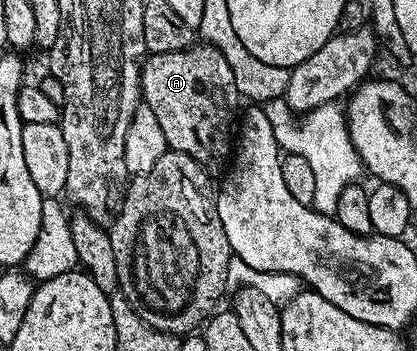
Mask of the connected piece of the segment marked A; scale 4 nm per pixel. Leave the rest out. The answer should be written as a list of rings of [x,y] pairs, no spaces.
[[[192,44],[181,52],[147,54],[139,71],[139,92],[145,105],[157,112],[157,120],[161,123],[161,132],[165,132],[168,147],[185,152],[185,156],[193,156],[193,160],[200,162],[208,174],[215,176],[219,169],[222,171],[228,165],[233,154],[233,127],[237,122],[241,95],[237,80],[233,80],[233,68],[229,68],[229,60],[225,60],[223,53],[215,46],[199,45]]]

